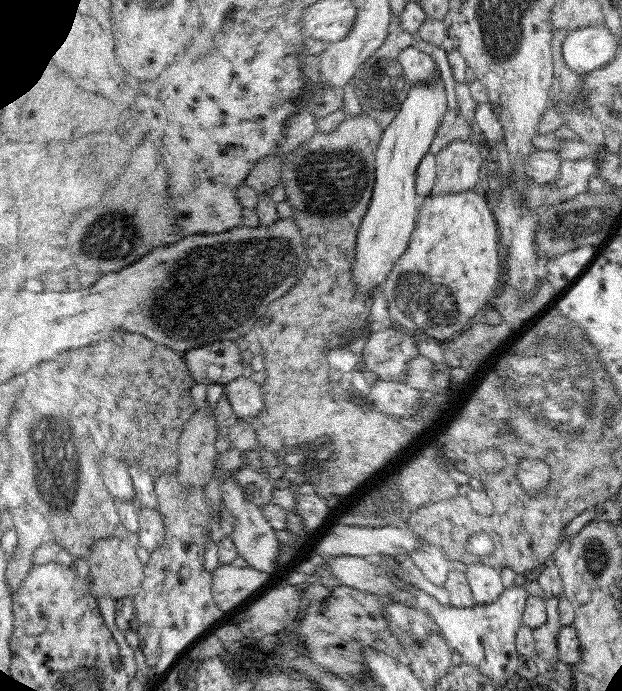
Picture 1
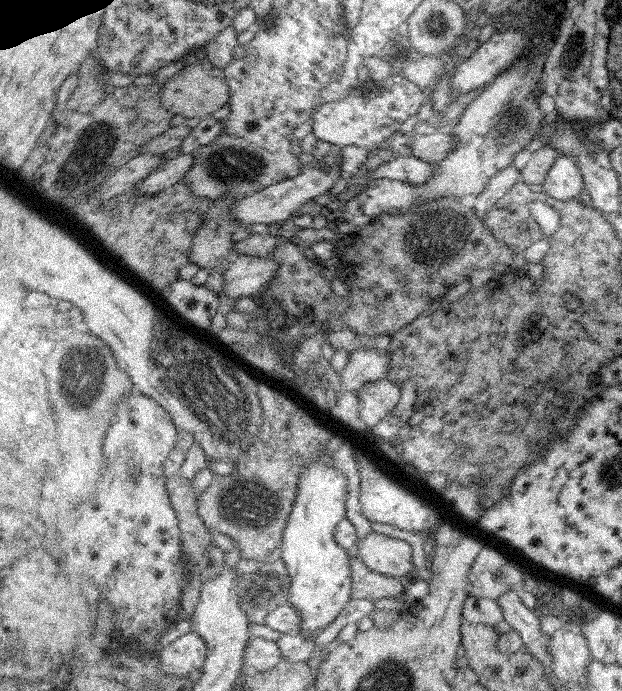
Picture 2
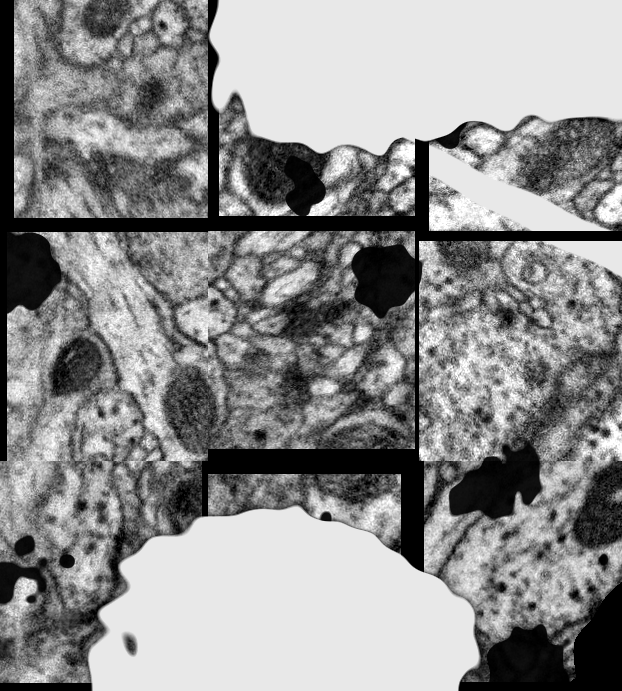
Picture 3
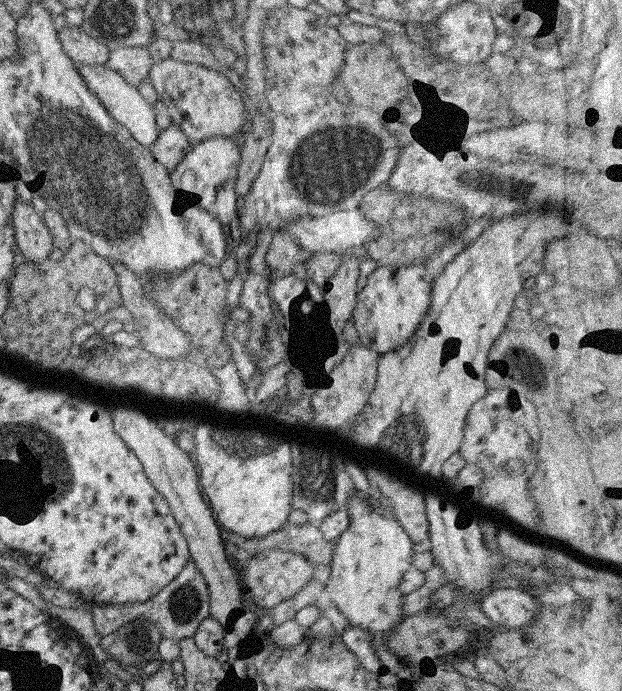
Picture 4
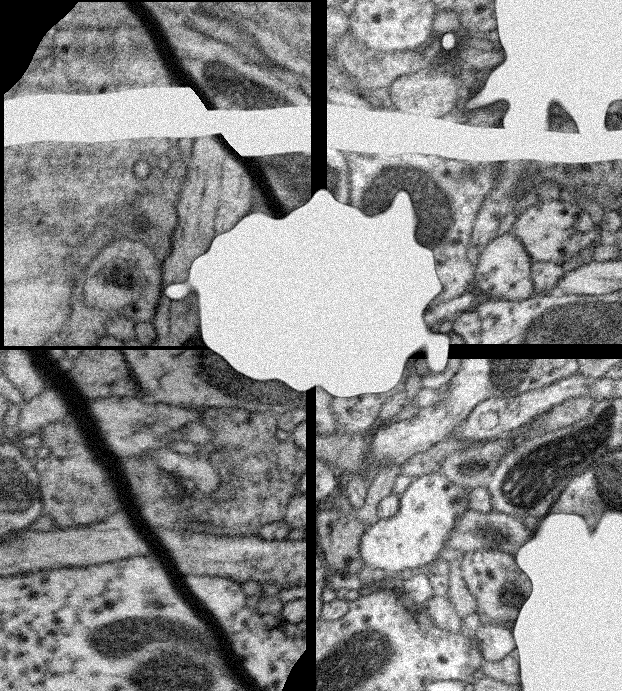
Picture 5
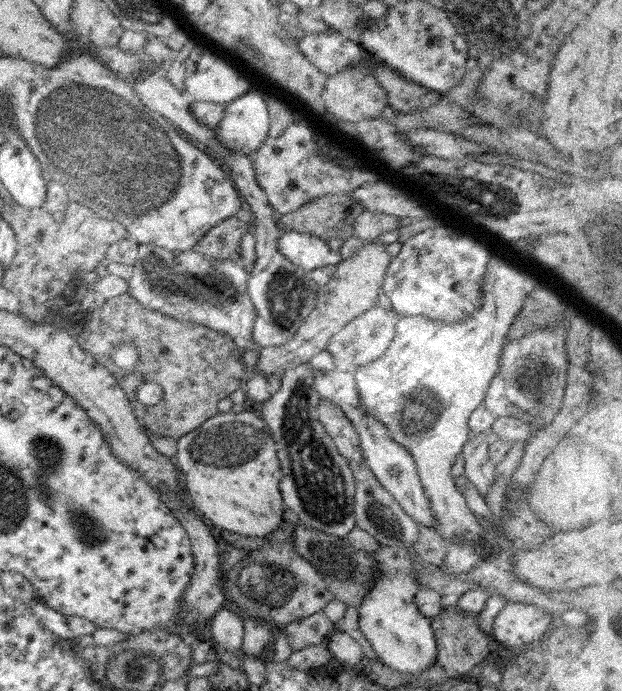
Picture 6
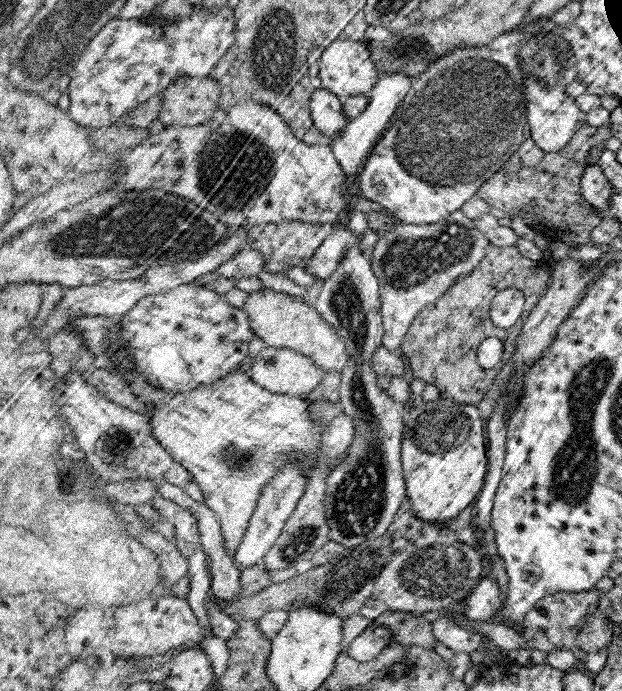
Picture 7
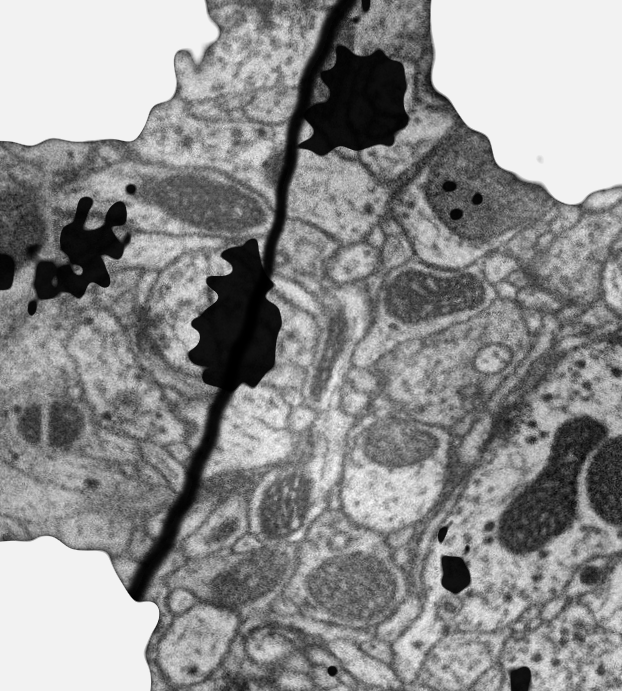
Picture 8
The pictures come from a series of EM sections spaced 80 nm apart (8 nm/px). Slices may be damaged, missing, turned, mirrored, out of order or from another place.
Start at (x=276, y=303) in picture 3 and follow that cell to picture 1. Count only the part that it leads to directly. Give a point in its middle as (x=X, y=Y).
(x=246, y=397)

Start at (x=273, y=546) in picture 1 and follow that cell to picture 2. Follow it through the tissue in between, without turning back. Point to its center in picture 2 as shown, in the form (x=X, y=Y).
(x=274, y=204)

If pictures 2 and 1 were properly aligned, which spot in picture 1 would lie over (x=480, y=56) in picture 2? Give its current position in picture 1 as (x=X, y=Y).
(x=368, y=672)

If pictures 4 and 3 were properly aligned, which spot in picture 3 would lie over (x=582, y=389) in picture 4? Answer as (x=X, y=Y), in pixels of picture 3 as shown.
(x=22, y=392)

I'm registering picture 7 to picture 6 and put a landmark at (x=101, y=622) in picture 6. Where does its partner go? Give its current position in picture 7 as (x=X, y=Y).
(x=600, y=568)

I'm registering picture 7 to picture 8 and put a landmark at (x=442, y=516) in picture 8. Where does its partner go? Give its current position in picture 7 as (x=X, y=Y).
(x=496, y=488)

